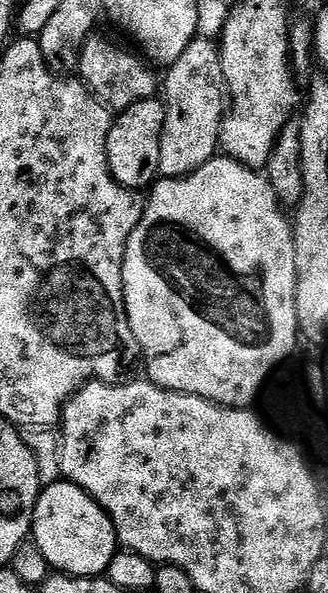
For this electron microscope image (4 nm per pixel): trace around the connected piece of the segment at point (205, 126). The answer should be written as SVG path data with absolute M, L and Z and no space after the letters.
M195 37L177 56L177 60L172 66L165 70L165 124L161 132L161 160L159 161L159 174L163 178L184 178L187 174L197 172L208 162L210 158L216 157L220 149L219 133L223 127L223 119L229 109L229 91L225 80L225 68L221 66L221 56L219 55L219 42L209 39Z

